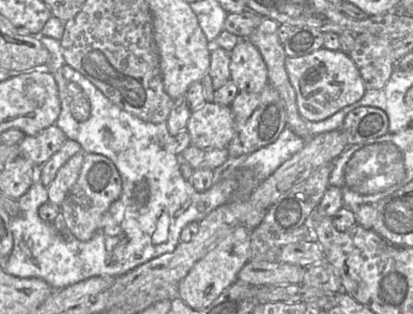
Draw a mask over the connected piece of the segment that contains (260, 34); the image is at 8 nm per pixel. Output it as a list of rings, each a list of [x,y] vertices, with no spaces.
[[[262,18],[248,40],[258,49],[266,64],[268,84],[277,90],[284,102],[287,126],[299,137],[308,140],[312,135],[308,123],[298,111],[296,93],[288,78],[285,67],[286,55],[278,37],[279,25],[273,19]]]

